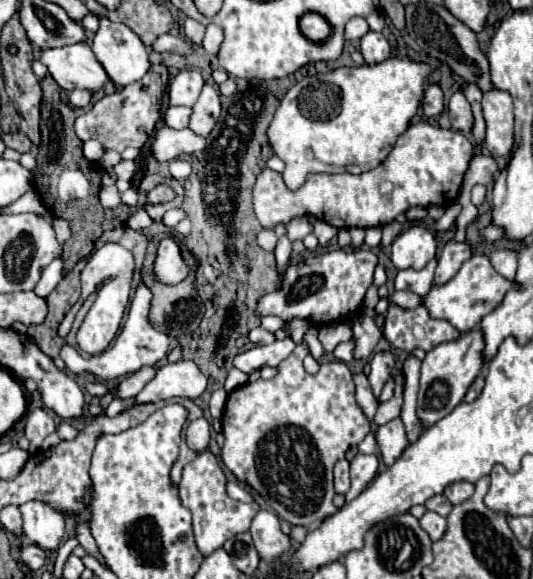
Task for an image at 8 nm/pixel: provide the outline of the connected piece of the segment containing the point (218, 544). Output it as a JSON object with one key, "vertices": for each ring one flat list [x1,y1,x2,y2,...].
{"vertices":[[210,450,202,452,194,462,184,466,184,474,178,486,178,496,180,496,182,506,188,508,192,514,192,528,194,528,196,544,204,556,210,556,214,550,222,548,222,544,234,534,248,532,254,514,260,510,256,502,250,502,250,504,236,502,226,494,226,474,218,458]]}

